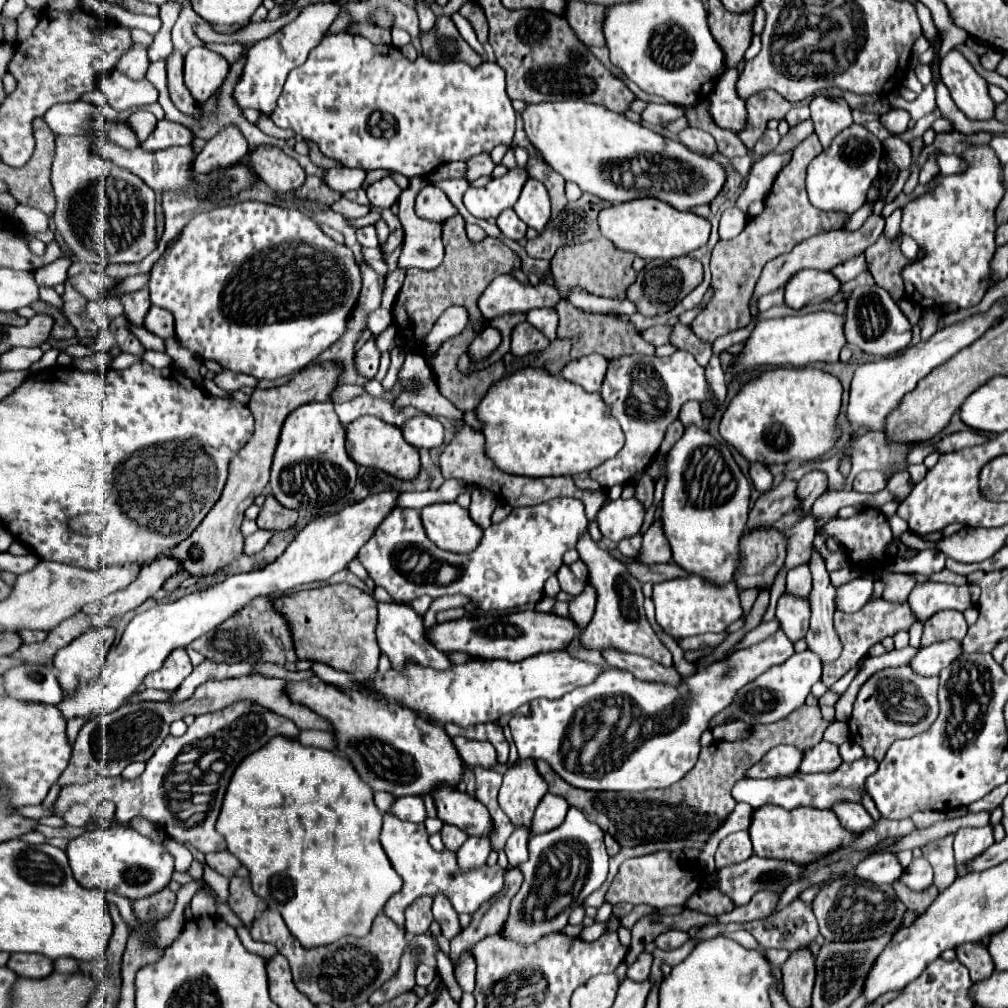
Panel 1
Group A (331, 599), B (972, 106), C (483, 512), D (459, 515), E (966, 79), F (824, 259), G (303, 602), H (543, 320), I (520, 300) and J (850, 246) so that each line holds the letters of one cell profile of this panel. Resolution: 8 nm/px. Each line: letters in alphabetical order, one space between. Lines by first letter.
A G
B E
C
D
F J
H
I

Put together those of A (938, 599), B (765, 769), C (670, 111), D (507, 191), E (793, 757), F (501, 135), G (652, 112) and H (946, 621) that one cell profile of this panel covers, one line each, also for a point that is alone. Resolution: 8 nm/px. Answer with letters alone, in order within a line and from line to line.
A
B E
C G
D
F
H

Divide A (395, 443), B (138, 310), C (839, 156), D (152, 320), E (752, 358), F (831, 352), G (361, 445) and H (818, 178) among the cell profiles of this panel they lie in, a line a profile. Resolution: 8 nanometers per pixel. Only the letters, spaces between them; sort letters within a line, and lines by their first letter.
A G
B
C H
D
E F

